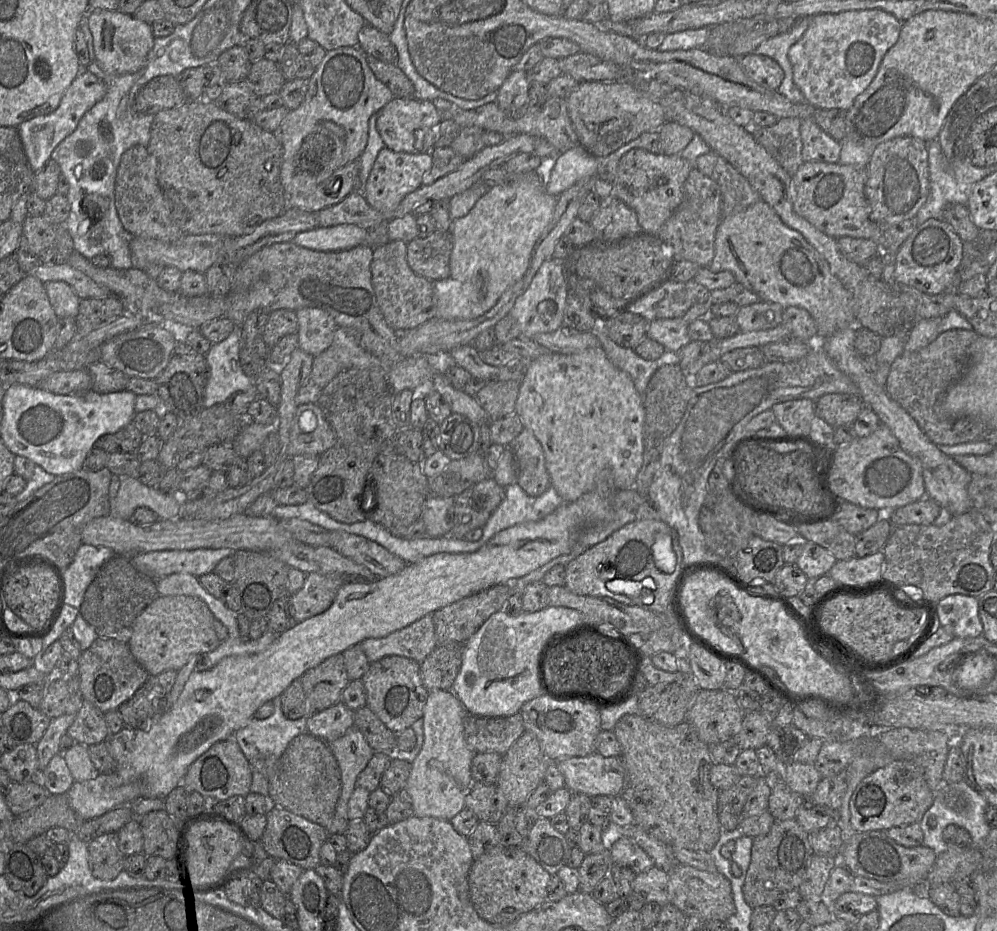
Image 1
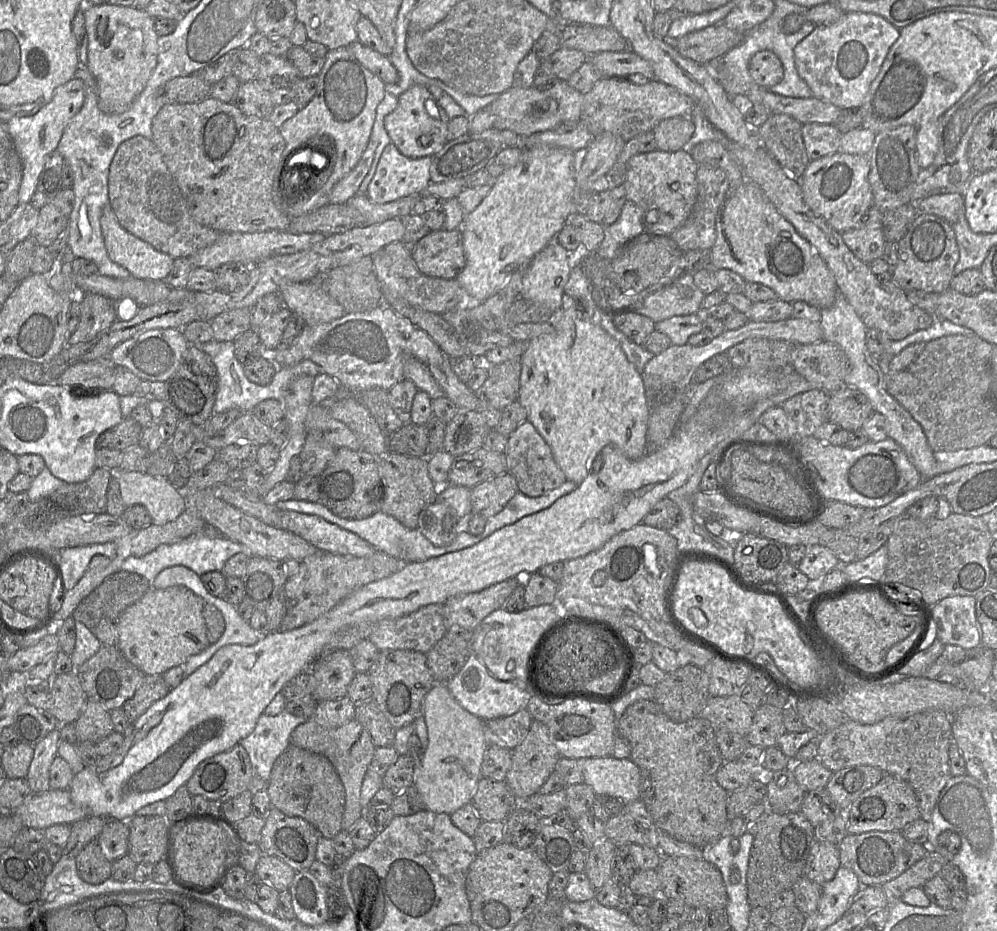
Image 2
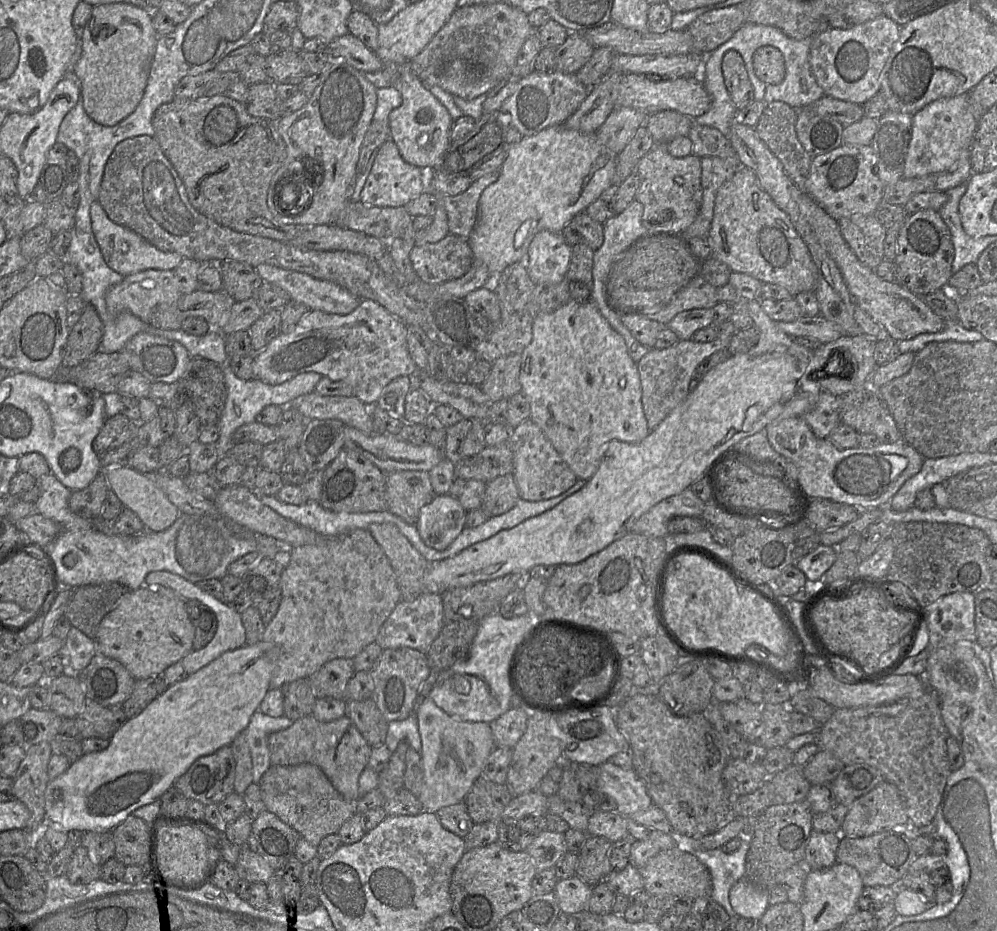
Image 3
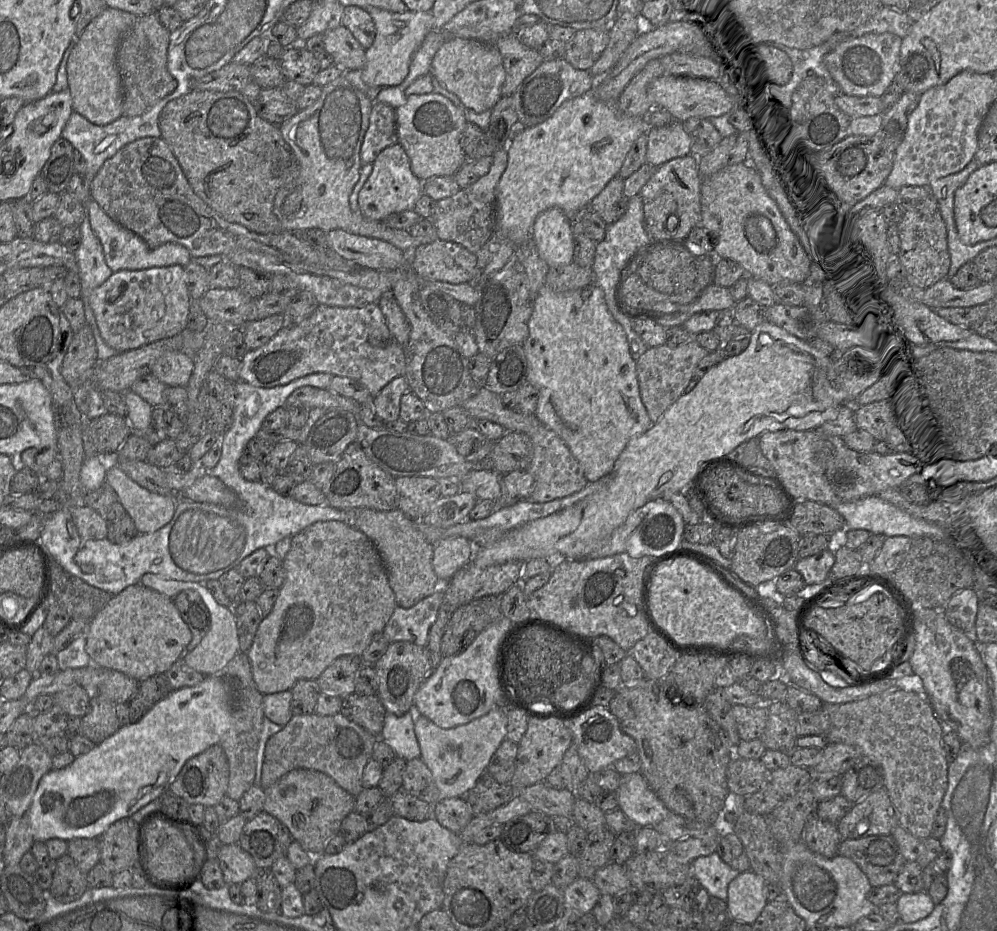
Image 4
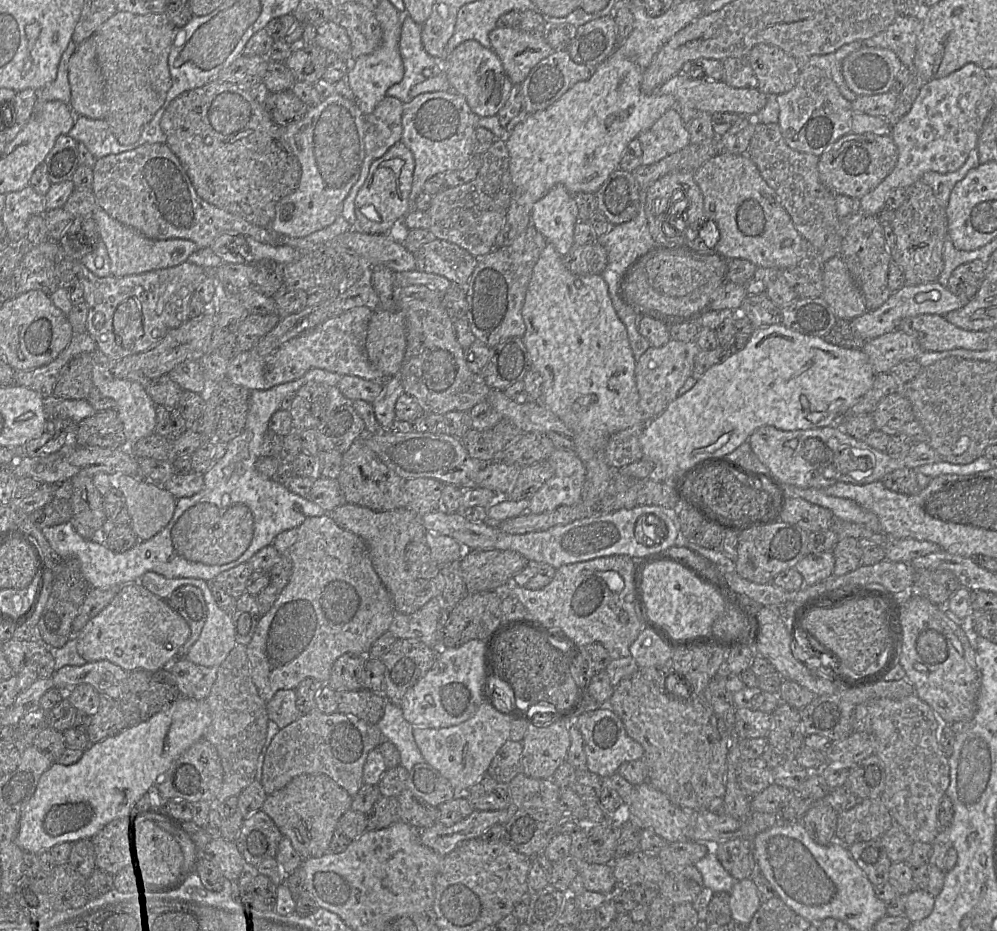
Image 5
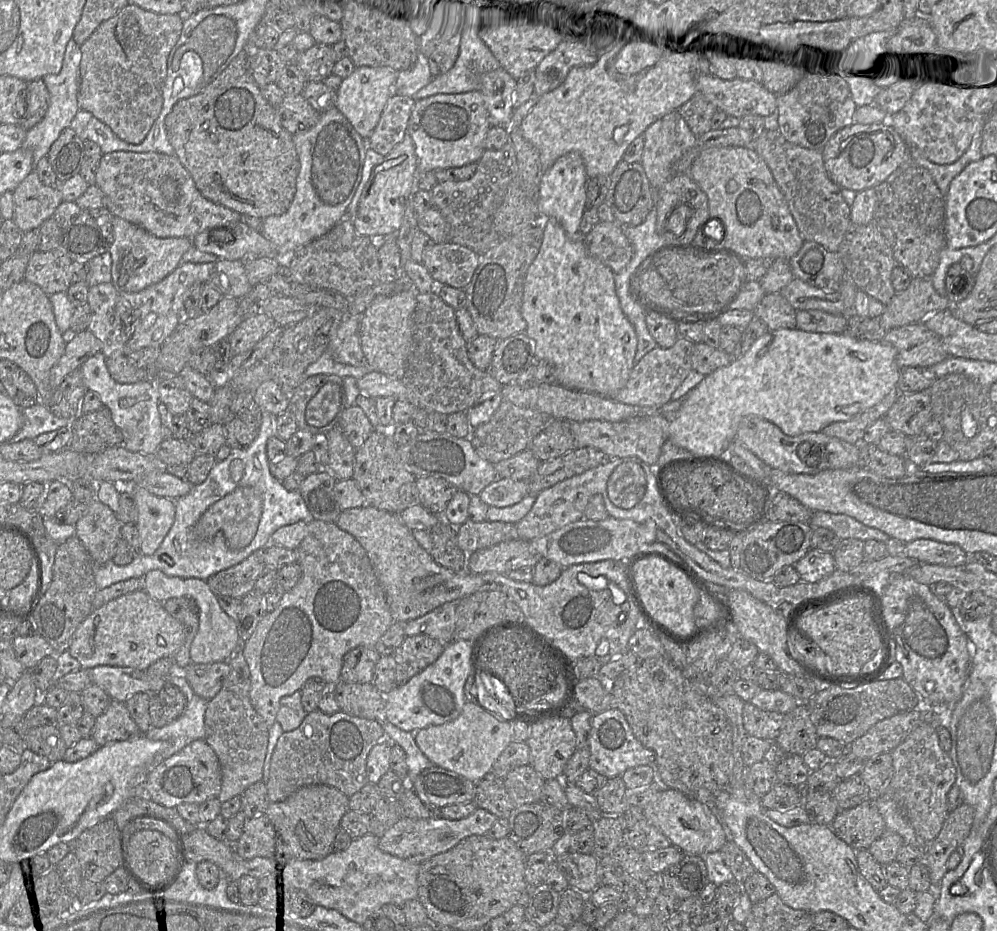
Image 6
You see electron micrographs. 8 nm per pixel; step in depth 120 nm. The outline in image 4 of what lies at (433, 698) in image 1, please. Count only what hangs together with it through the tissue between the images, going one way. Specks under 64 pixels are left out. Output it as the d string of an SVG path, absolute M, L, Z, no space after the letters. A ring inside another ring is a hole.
M493 708L467 724L450 729L441 728L428 718L416 714L415 735L421 749L420 758L434 777L440 800L465 797L477 780L487 772L493 754L507 739L507 712L502 708Z

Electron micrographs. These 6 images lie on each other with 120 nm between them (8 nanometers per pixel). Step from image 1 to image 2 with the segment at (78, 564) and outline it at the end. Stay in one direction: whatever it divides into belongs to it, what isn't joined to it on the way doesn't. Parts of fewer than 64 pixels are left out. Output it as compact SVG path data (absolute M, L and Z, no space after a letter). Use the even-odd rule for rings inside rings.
M111 541L68 547L57 551L57 555L68 592L68 590L72 589L84 575L94 556L103 555L106 557L115 557L116 544Z

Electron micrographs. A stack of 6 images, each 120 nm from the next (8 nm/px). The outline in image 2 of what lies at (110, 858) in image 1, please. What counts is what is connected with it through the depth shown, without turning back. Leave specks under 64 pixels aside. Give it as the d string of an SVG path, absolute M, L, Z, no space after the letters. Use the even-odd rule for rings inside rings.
M96 840L90 841L77 855L79 876L91 884L99 884L112 875L112 862L103 853Z

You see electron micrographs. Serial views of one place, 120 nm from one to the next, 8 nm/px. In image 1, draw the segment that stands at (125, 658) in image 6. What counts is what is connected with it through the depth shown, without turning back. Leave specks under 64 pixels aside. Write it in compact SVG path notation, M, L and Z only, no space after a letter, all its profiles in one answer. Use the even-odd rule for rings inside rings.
M188 595L156 597L135 619L128 646L150 676L180 670L193 655L209 653L222 642L213 627L214 616L205 602Z

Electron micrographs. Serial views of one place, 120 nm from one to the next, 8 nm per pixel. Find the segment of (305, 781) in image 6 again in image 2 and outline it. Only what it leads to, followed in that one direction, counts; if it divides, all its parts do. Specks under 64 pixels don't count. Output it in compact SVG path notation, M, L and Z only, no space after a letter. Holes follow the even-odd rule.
M308 719L293 730L290 744L313 753L321 754L333 764L345 790L342 831L348 832L356 820L364 816L365 810L360 804L361 786L376 749L369 734L355 719L338 728L326 728L313 719Z

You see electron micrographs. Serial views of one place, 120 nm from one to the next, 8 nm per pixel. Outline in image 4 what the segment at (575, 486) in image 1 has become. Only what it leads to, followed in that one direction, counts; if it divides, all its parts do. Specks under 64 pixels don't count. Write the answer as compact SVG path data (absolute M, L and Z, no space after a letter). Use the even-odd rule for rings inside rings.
M594 283L581 289L567 292L555 292L543 285L538 291L532 314L528 320L528 330L528 337L522 346L527 360L526 381L538 390L538 401L534 414L546 428L555 432L567 445L572 455L580 463L587 482L595 482L611 473L615 461L628 441L632 437L646 432L653 424L641 400L636 361L630 354L625 331L610 313L603 290Z

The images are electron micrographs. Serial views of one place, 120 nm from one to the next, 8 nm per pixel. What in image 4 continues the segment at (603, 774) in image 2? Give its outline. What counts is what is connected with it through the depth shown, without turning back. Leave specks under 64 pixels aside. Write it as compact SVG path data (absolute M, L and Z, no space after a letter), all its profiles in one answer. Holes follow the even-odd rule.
M640 772L623 774L616 795L619 809L639 827L655 827L672 813Z

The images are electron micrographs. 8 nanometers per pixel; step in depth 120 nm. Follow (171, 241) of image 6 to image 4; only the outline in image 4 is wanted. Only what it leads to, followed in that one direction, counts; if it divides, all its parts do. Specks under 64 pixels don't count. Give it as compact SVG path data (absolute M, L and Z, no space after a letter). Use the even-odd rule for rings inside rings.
M88 200L86 208L91 229L101 242L106 263L113 272L121 270L145 270L153 267L173 265L185 267L192 260L188 249L179 243L170 242L157 247L148 245L141 237L111 219L95 200Z

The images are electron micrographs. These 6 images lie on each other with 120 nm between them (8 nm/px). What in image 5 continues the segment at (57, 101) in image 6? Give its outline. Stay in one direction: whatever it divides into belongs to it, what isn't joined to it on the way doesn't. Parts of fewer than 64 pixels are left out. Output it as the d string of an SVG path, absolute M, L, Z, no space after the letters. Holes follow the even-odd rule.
M71 40L61 56L56 79L38 90L38 102L58 100L70 105L71 88L68 79L68 63L77 45Z

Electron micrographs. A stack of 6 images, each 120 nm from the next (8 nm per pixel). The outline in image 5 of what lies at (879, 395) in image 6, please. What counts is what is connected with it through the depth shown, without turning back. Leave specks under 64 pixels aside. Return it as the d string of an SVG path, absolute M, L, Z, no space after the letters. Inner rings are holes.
M781 324L758 327L750 336L747 345L740 351L730 354L723 362L711 366L696 384L686 393L677 396L664 411L644 423L640 436L643 458L651 460L656 465L656 478L678 482L699 462L712 456L728 455L733 452L759 427L774 426L780 430L792 431L831 426L839 423L845 413L873 386L876 373L868 355L862 349L843 348L829 343L824 337L806 335Z

